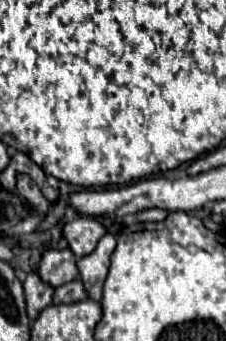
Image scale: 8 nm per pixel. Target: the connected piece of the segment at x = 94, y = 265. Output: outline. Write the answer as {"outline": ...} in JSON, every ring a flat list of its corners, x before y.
{"outline":[[106,233,90,255,80,257,76,261,78,277,84,283,88,297,94,301,100,301,100,297,102,297,102,285,108,275,108,263,110,263,110,255,112,255,114,247,116,247,116,237]]}

